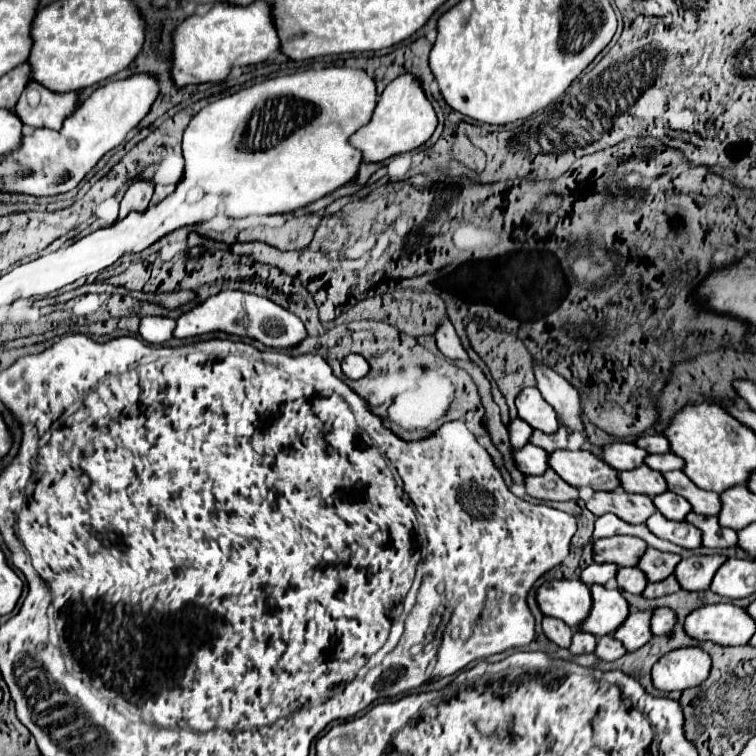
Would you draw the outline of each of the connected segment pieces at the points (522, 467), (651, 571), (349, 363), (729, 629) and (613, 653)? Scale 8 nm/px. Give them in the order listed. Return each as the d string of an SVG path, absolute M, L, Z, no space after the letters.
M531 442L523 448L513 450L513 462L523 474L543 474L549 468L547 452L543 452L543 448L533 446Z
M647 548L637 562L637 568L643 570L643 574L647 576L649 582L659 582L673 574L679 560L681 560L681 556L677 556L677 554L667 554L667 552L659 552L655 548Z
M349 354L349 356L343 360L341 368L343 368L343 374L345 374L347 378L359 380L359 378L363 378L363 376L367 374L369 364L365 362L363 356L359 356L359 354Z
M711 604L687 614L683 630L695 640L709 640L719 646L741 646L755 634L755 620L739 606Z
M603 636L597 638L597 648L595 648L595 656L601 660L617 660L625 654L623 644L619 644L613 636Z

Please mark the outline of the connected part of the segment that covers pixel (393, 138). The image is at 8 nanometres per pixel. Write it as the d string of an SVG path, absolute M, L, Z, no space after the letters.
M401 74L383 90L371 122L367 126L359 128L351 136L351 144L361 150L363 162L375 164L375 162L383 162L391 156L405 154L405 152L419 148L421 144L425 144L431 138L435 128L437 128L437 116L435 116L433 106L425 98L421 84L411 74Z

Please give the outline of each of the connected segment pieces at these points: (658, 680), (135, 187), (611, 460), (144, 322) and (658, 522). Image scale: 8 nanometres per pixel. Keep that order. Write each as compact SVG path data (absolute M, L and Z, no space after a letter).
M679 648L661 656L653 668L653 686L661 692L685 690L707 680L711 660L701 648Z
M135 180L123 194L119 218L123 218L131 208L139 208L143 212L143 208L147 208L147 204L151 202L151 194L153 194L153 184L151 182Z
M627 442L605 444L603 452L601 452L601 460L605 460L617 472L631 470L631 468L643 464L645 456L647 456L647 452L643 452L643 448L637 448L635 444L627 444Z
M143 316L139 322L139 334L143 340L151 344L163 344L173 338L175 320L161 318L161 316Z
M655 512L645 524L657 538L669 540L677 546L683 546L689 550L695 550L701 546L699 530L687 522L673 522L673 520L667 520L665 516L661 516L659 512Z

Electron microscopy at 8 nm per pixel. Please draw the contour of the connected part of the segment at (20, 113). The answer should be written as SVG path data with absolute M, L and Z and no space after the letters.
M29 82L17 100L15 116L31 128L61 128L63 120L77 108L77 92L53 94L47 88Z

